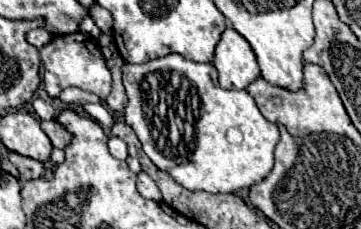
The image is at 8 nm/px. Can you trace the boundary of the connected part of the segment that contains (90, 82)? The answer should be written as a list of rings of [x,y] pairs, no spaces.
[[[84,32],[56,36],[52,42],[48,42],[40,50],[40,58],[44,62],[44,78],[42,80],[44,80],[46,92],[50,96],[58,96],[60,90],[64,90],[68,86],[78,86],[82,90],[94,92],[96,96],[100,96],[100,100],[106,100],[106,96],[110,94],[112,76],[104,62],[100,46],[92,36],[88,36]]]

